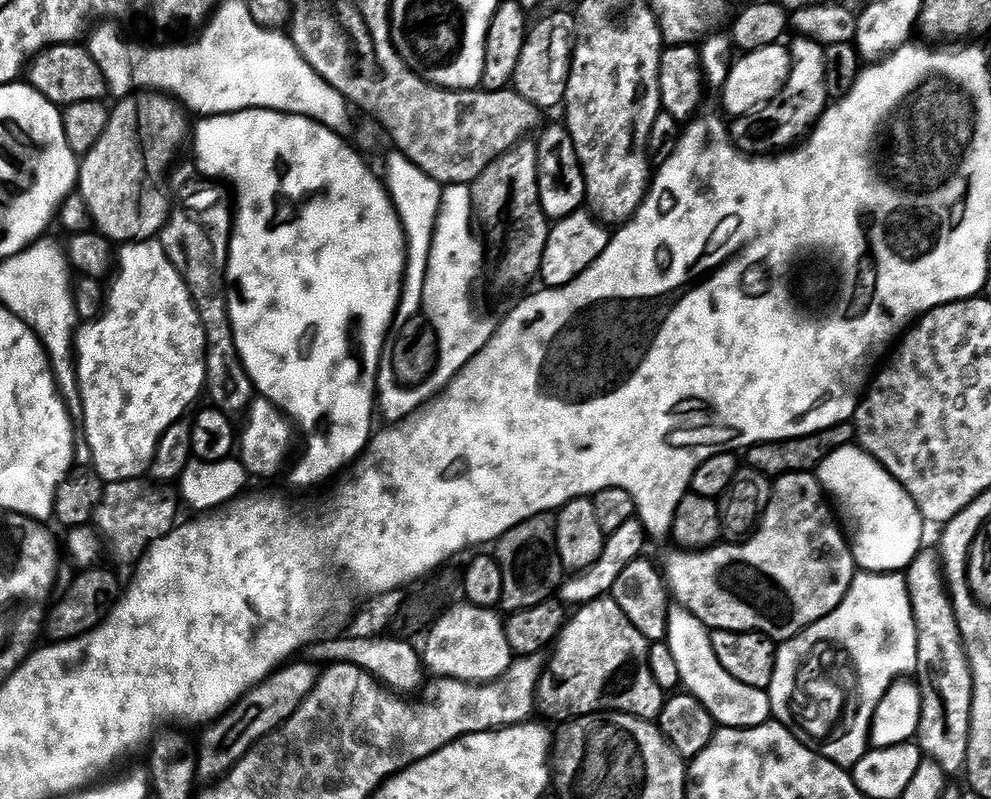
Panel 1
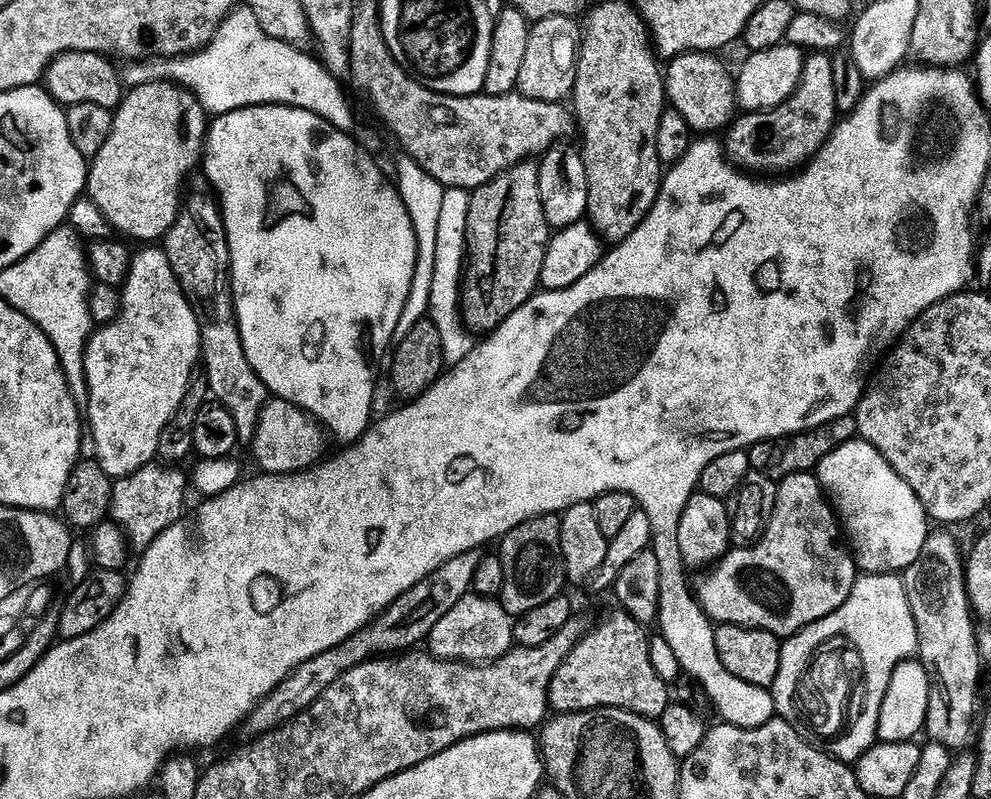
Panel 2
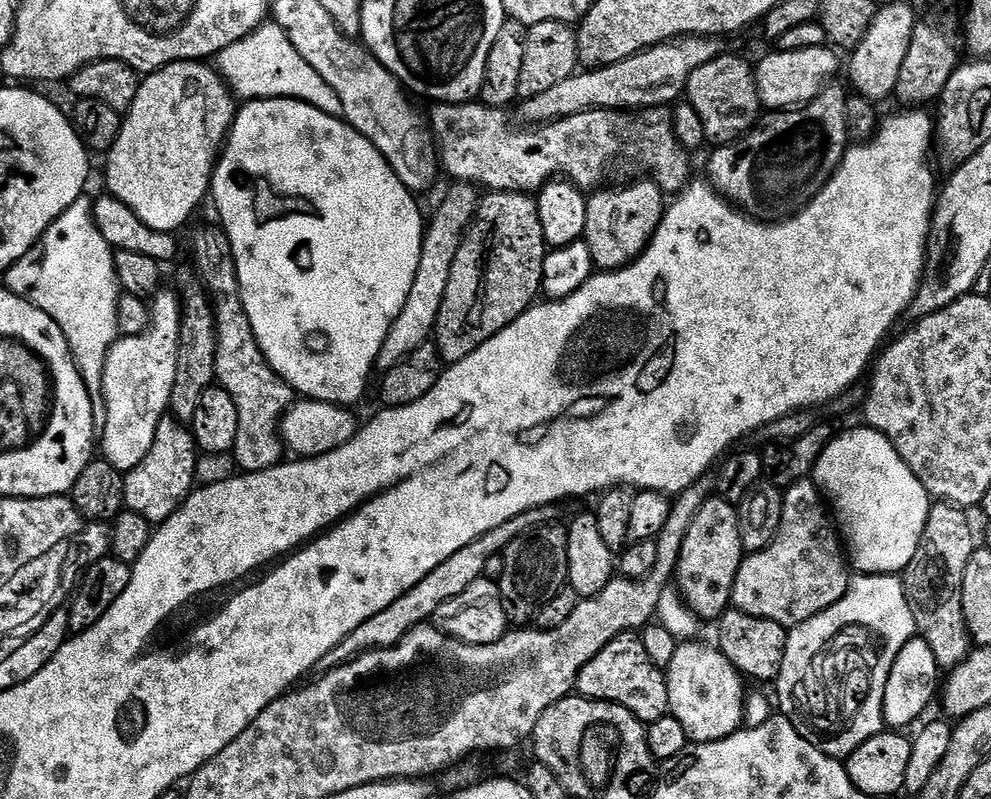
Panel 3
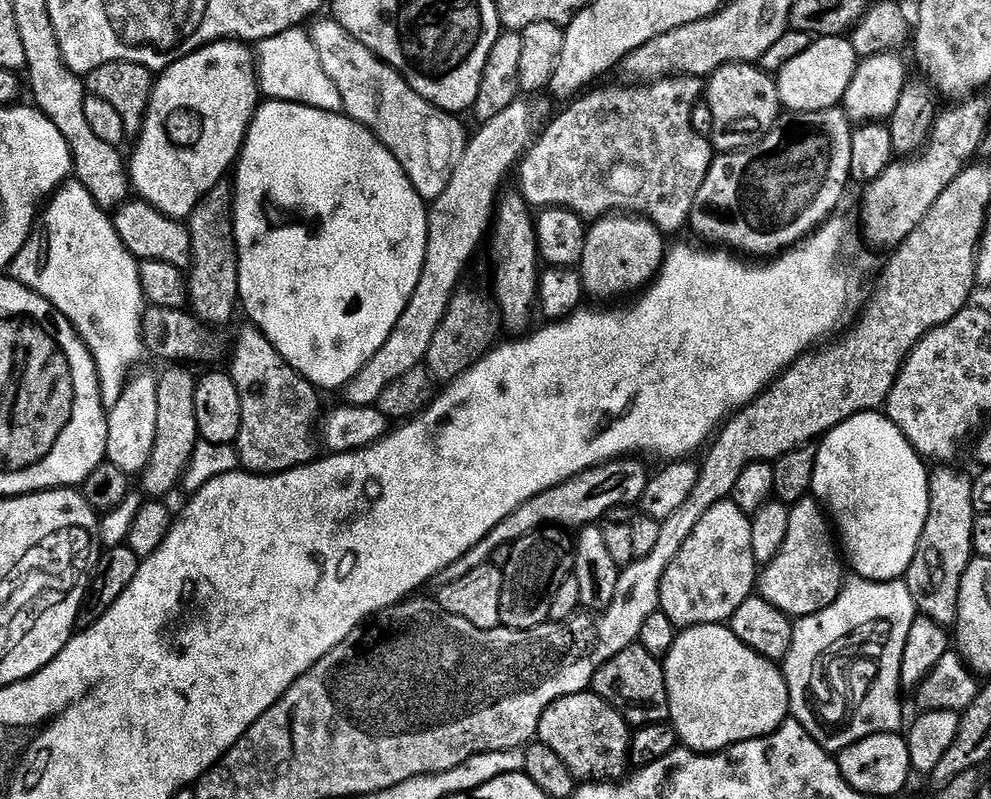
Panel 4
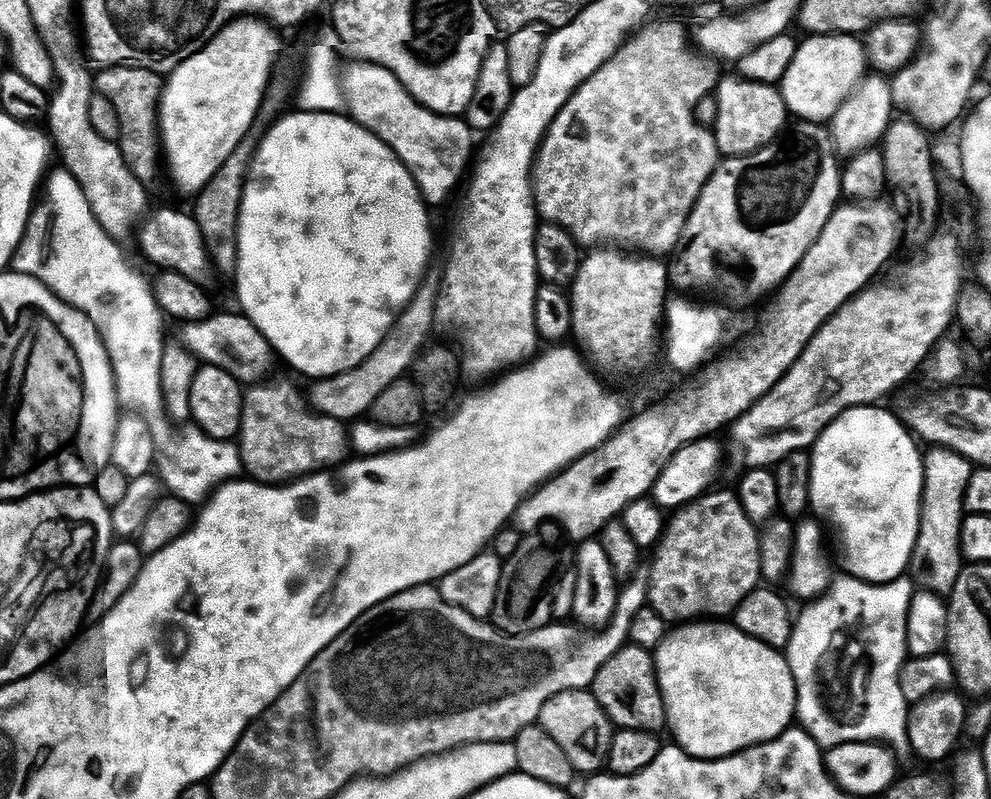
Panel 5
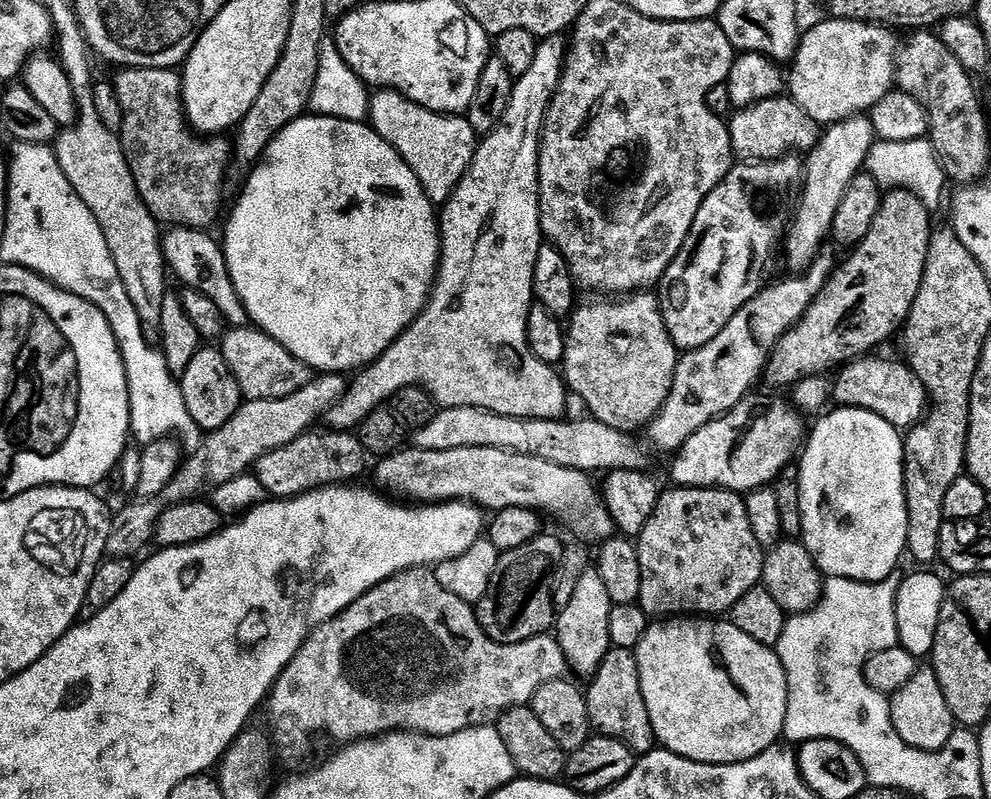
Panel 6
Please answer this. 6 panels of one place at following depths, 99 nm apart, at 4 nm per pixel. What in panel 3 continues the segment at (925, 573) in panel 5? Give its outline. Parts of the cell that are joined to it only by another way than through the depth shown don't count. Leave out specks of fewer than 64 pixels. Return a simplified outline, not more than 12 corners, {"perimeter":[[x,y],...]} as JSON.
{"perimeter":[[933,503],[902,573],[919,639],[944,670],[970,653],[968,516]]}

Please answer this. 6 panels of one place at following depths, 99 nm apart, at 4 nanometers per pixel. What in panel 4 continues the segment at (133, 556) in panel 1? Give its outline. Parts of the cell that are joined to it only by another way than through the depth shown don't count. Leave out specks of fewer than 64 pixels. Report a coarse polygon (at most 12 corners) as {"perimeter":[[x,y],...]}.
{"perimeter":[[197,377],[158,380],[158,428],[142,492],[181,487],[198,441]]}

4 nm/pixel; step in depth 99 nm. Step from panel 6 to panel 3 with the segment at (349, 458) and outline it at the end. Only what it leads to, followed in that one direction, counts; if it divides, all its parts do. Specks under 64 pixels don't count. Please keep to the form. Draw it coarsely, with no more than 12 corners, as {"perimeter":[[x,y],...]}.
{"perimeter":[[223,227],[193,234],[216,314],[216,384],[238,406],[235,467],[285,459],[292,387],[268,365]]}

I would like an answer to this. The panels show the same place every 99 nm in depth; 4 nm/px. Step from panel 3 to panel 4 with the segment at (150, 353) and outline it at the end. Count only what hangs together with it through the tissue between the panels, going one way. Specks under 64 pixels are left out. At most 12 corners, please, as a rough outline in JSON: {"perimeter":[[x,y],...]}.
{"perimeter":[[157,377],[125,383],[108,412],[106,460],[129,474],[150,462]]}

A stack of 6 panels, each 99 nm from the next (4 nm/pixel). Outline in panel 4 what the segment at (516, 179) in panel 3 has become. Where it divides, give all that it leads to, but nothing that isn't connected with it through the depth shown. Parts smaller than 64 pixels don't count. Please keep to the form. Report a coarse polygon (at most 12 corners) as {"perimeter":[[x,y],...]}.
{"perimeter":[[701,77],[573,99],[518,164],[533,209],[685,227]]}

